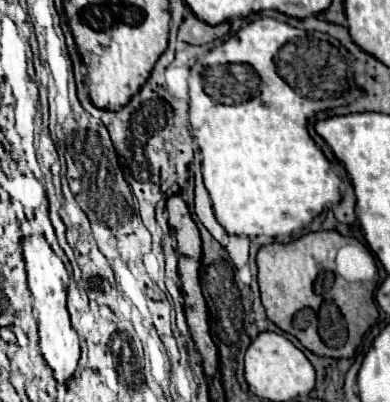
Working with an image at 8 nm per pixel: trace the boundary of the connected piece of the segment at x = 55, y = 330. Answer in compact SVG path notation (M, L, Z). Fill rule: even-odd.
M29 237L23 241L23 257L27 265L27 281L29 291L33 295L33 309L39 319L39 335L41 335L41 353L47 365L53 369L57 381L67 381L73 377L77 361L79 361L79 341L77 333L71 329L69 313L65 309L65 293L67 293L67 271L63 261L51 251L43 237Z

